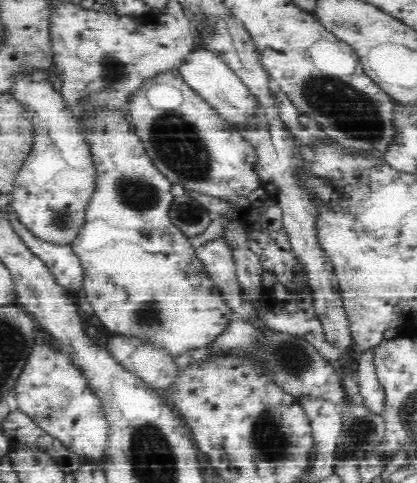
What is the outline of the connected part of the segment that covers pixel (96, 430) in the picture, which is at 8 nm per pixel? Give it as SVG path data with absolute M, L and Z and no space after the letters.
M36 345L17 379L18 410L34 419L48 434L59 438L77 460L98 463L106 448L108 423L102 417L101 403L86 387L86 377L72 361L47 345Z

